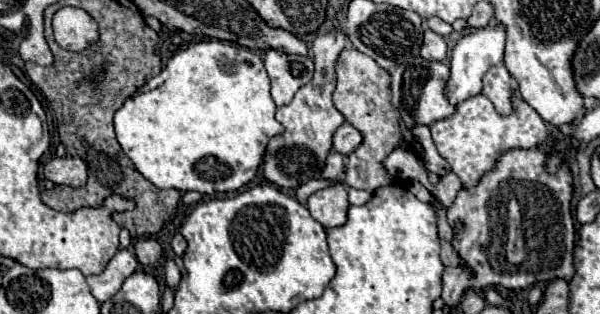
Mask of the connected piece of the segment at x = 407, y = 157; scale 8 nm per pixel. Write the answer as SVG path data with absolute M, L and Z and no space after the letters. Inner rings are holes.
M395 149L387 159L385 159L385 169L401 181L421 181L425 187L429 185L427 181L427 169L425 163L411 151L401 151Z

